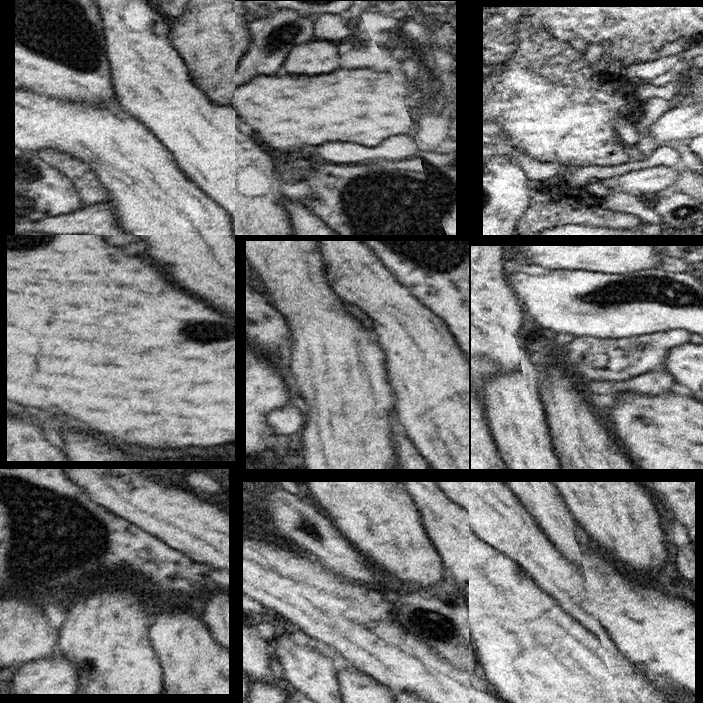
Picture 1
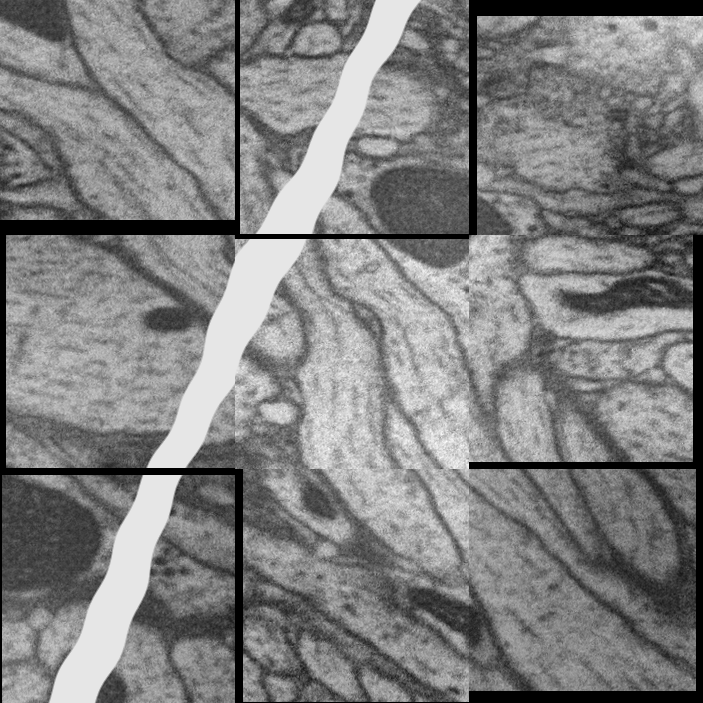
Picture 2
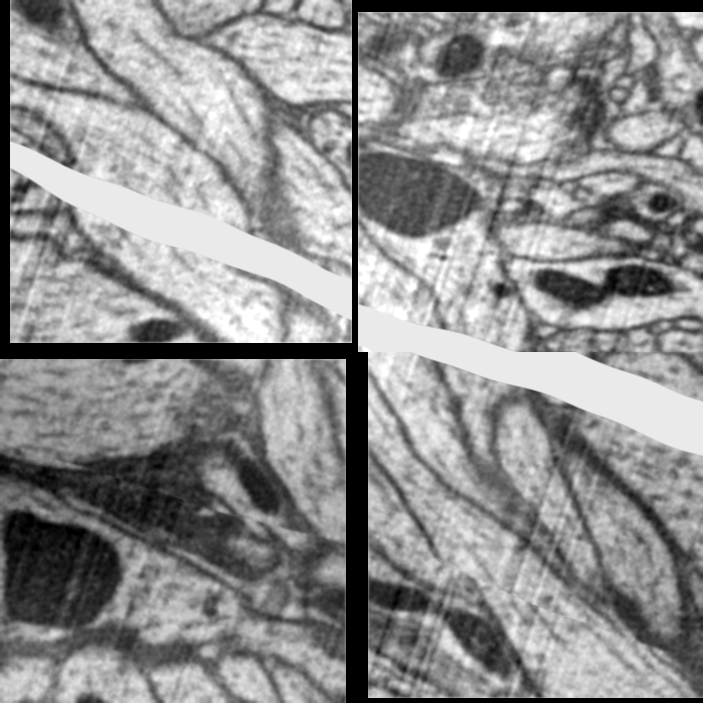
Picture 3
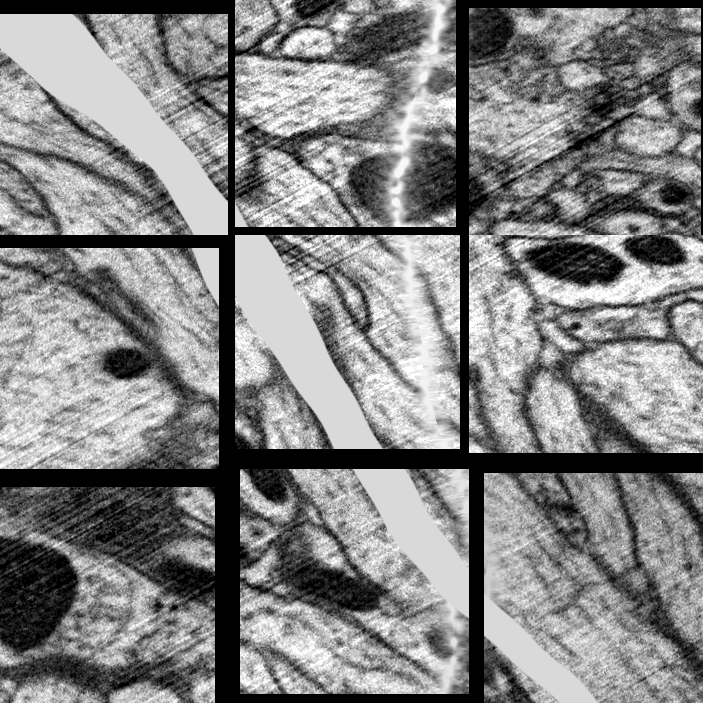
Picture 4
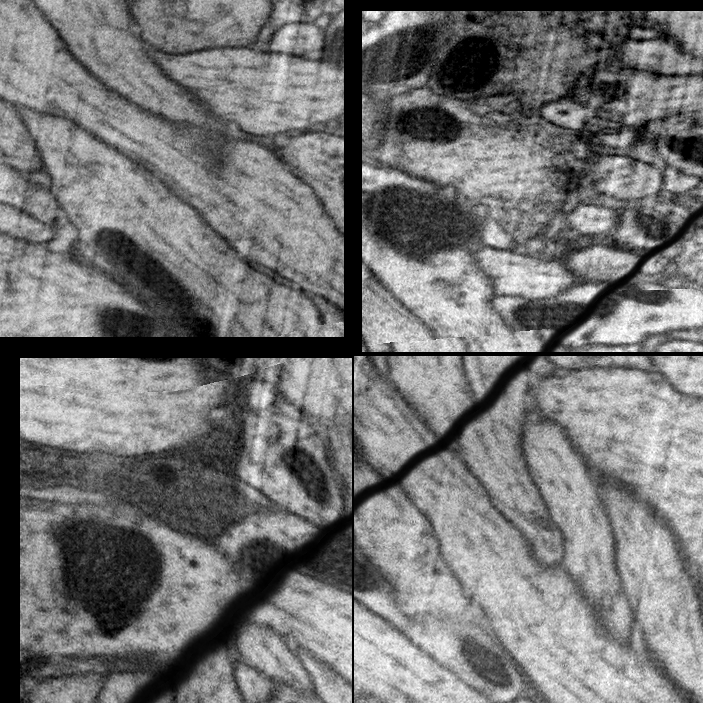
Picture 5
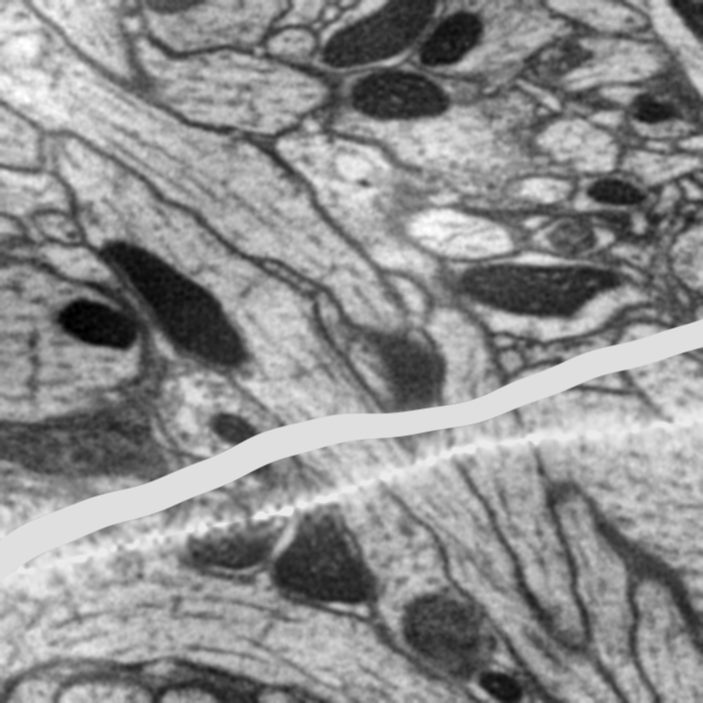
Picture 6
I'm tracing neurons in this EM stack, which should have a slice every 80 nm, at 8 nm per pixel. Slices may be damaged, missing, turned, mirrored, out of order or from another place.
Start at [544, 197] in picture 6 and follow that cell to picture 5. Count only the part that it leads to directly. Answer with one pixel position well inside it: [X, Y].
[588, 220]

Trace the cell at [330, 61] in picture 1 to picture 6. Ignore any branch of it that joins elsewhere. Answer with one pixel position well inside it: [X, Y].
[299, 43]

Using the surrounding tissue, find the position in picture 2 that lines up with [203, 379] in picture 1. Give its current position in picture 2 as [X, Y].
[180, 365]

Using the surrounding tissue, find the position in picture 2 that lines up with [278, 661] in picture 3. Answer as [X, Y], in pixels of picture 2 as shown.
[307, 639]

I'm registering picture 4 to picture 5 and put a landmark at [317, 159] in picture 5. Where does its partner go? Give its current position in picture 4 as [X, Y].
[330, 158]

